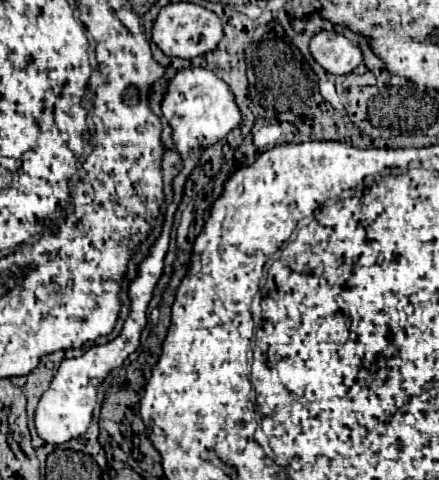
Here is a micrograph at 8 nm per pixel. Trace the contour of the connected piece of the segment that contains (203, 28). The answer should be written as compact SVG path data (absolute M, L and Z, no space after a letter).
M190 2L168 4L160 10L160 14L152 26L152 40L166 56L194 58L194 56L206 54L218 46L218 42L222 40L222 24L220 24L220 18L214 12L206 10L204 6L190 4Z

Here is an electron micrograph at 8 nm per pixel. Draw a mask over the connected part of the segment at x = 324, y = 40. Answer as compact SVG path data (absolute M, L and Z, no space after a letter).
M318 32L310 40L310 54L330 74L348 74L362 62L360 50L336 32Z

